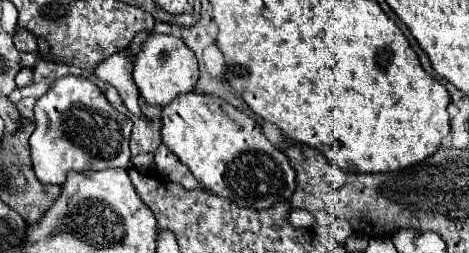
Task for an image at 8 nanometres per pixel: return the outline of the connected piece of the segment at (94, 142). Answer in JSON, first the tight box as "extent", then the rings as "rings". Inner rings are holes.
{"extent":[30,75,132,186],"rings":[[[68,75],[56,80],[46,94],[36,102],[34,106],[36,114],[36,130],[30,136],[30,148],[32,148],[32,164],[38,180],[42,184],[58,184],[62,186],[66,180],[66,174],[70,170],[106,170],[106,168],[128,168],[130,166],[130,132],[132,132],[132,120],[124,114],[120,114],[102,94],[102,90],[82,76]]]}

